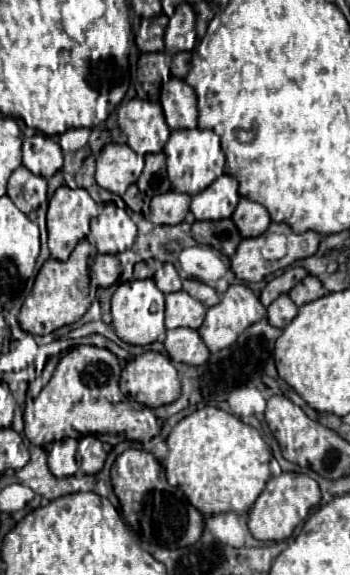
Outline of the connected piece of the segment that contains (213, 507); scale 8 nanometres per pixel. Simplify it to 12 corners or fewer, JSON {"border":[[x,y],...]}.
{"border":[[214,406],[166,440],[168,484],[246,514],[274,472],[261,431]]}

